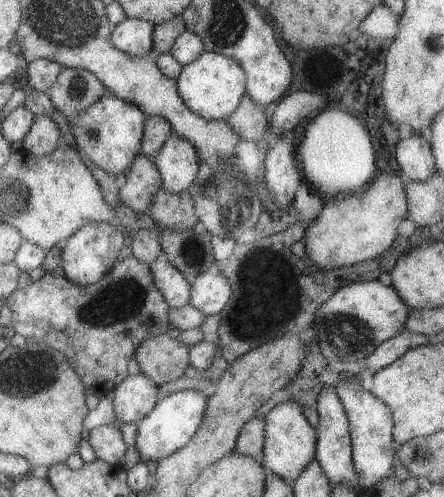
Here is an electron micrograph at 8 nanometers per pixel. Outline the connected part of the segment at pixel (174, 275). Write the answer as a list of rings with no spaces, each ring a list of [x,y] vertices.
[[[164,252],[149,264],[156,288],[162,293],[170,309],[189,305],[191,284],[185,276],[170,264]]]

